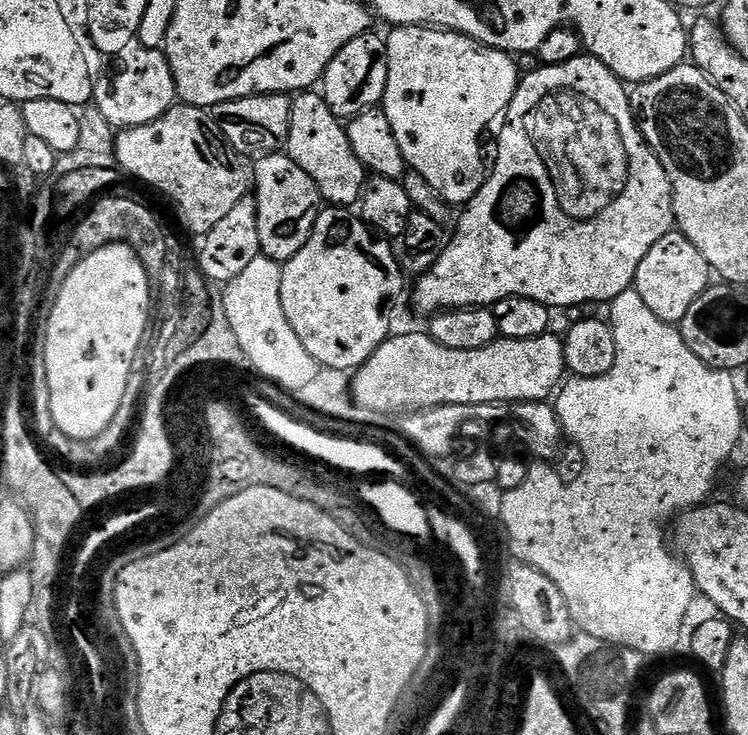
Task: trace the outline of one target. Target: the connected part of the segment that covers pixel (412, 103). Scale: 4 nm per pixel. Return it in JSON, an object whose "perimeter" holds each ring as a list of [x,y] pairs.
{"perimeter":[[[410,24],[407,26],[396,26],[391,29],[392,33],[387,33],[386,43],[388,45],[388,77],[386,78],[386,90],[382,107],[386,118],[390,118],[390,127],[394,129],[394,138],[398,138],[398,150],[402,150],[402,158],[405,165],[411,171],[422,174],[430,186],[434,186],[437,197],[449,206],[467,206],[478,194],[478,190],[484,185],[486,175],[486,164],[480,161],[480,135],[488,128],[491,120],[499,121],[504,113],[508,111],[510,102],[516,93],[516,85],[520,83],[522,77],[516,68],[515,59],[509,53],[491,48],[485,44],[478,43],[474,38],[463,36],[461,32],[449,32],[435,26],[421,26]]]}

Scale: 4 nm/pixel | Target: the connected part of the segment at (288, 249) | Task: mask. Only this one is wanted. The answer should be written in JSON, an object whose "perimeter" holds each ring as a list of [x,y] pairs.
{"perimeter":[[[264,154],[257,160],[250,180],[254,185],[260,250],[271,260],[286,262],[306,246],[322,211],[322,197],[314,178],[287,154]]]}

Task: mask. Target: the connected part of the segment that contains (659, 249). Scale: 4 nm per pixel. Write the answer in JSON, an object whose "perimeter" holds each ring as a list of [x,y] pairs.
{"perimeter":[[[673,230],[651,248],[646,258],[642,258],[634,287],[638,294],[642,294],[642,302],[646,302],[646,306],[650,306],[650,310],[654,310],[662,322],[676,326],[682,318],[686,318],[686,310],[690,310],[690,306],[694,306],[694,302],[698,302],[698,298],[710,286],[713,276],[706,258],[702,258],[702,250],[698,250],[690,238]]]}

